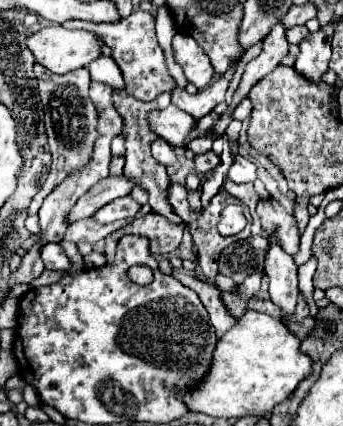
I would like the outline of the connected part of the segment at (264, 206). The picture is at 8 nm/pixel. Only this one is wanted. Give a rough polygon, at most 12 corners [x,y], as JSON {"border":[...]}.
{"border":[[276,198],[258,202],[264,236],[286,254],[296,254],[300,238],[294,216]]}

